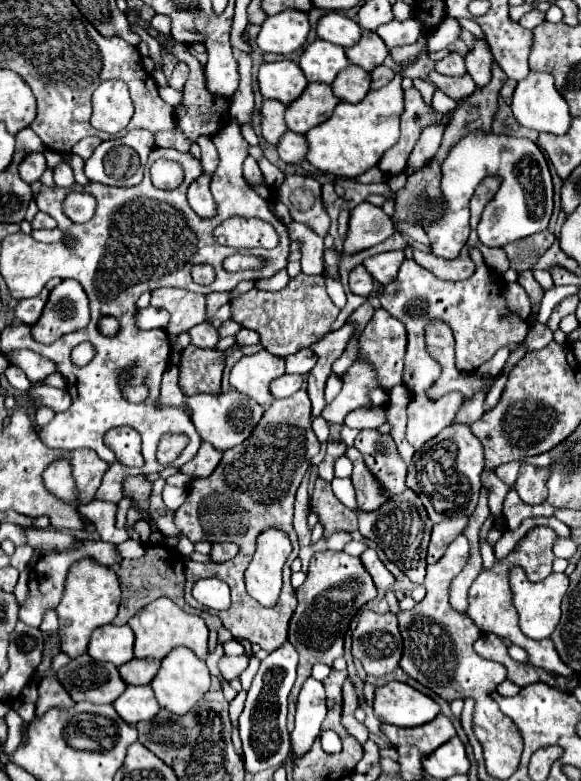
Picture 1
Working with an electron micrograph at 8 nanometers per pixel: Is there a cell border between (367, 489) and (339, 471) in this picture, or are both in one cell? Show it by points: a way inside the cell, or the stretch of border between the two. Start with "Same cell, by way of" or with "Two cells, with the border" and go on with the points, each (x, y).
Two cells, with the border (345, 455), (350, 459), (350, 462), (352, 462), (352, 464), (354, 465), (352, 476), (350, 476), (350, 478)

